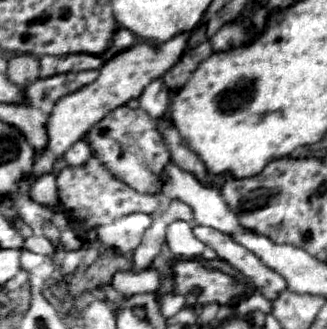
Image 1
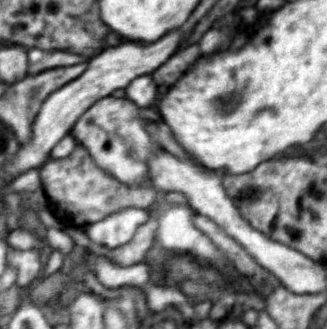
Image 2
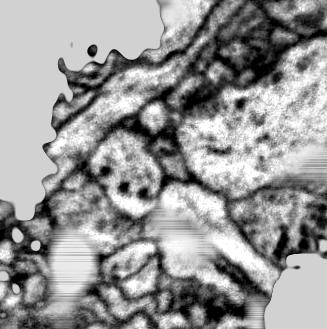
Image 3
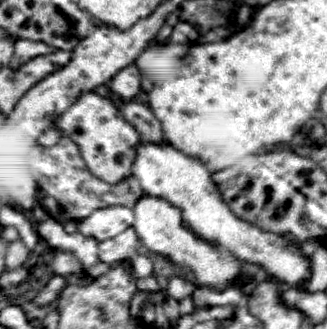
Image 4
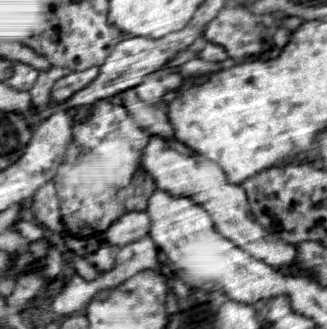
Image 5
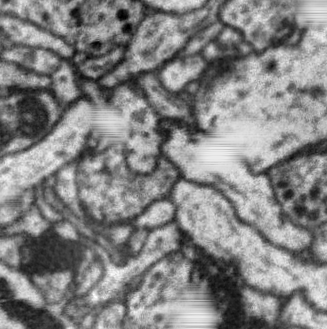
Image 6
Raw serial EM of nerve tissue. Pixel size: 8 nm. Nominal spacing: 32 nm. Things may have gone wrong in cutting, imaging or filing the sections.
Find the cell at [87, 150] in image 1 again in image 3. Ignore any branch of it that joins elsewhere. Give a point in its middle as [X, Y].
[76, 181]

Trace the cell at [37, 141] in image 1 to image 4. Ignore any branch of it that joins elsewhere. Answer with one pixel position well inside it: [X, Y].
[5, 87]

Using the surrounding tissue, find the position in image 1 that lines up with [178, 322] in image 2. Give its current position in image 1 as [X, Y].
[189, 324]

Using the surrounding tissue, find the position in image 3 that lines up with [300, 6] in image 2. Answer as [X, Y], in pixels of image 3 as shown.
[314, 40]

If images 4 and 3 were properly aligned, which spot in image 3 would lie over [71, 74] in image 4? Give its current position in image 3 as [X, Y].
[96, 110]

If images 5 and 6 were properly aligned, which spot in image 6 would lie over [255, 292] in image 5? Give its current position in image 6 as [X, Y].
[275, 281]

